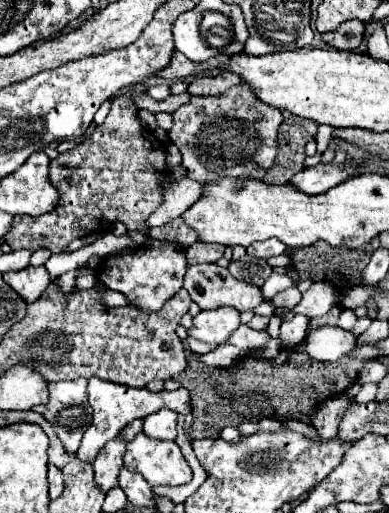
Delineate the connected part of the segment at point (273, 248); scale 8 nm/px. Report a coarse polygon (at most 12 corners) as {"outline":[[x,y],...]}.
{"outline":[[268,238],[248,246],[248,254],[266,260],[284,254],[280,240]]}

